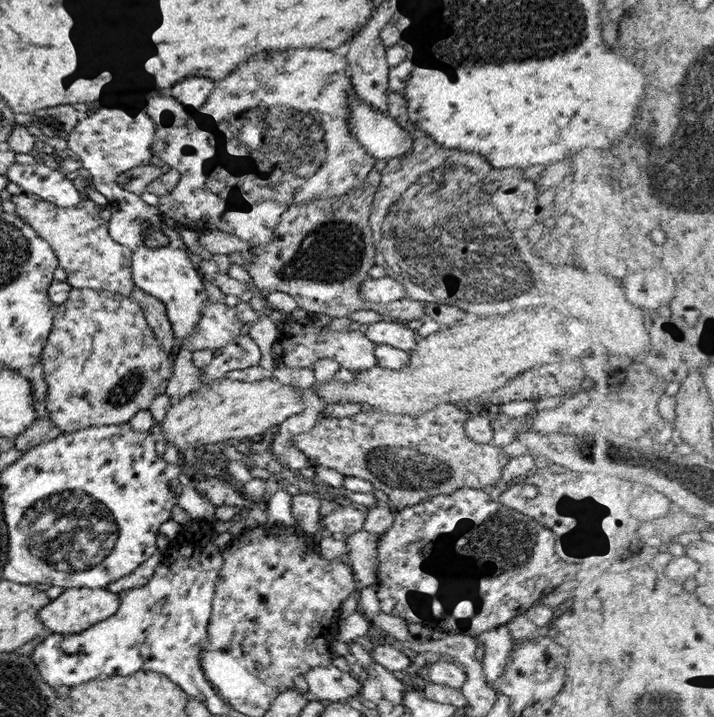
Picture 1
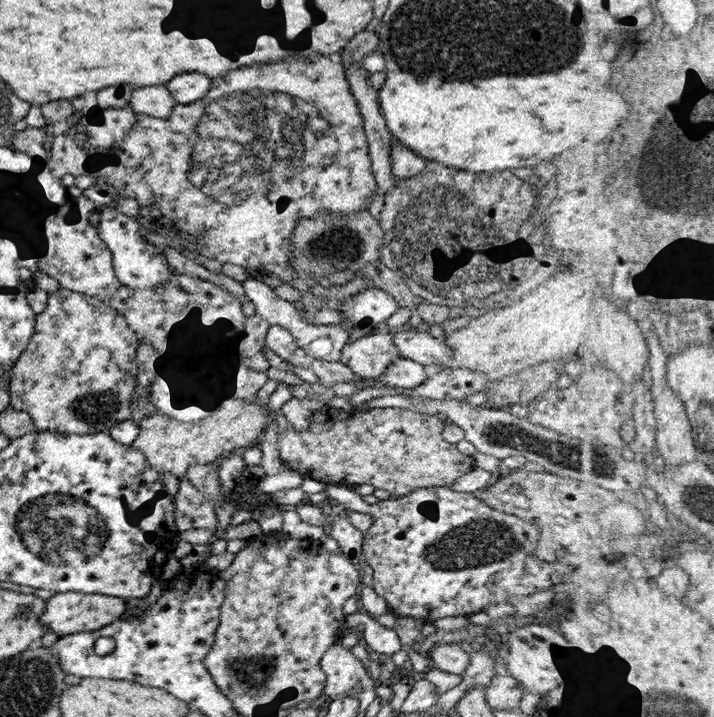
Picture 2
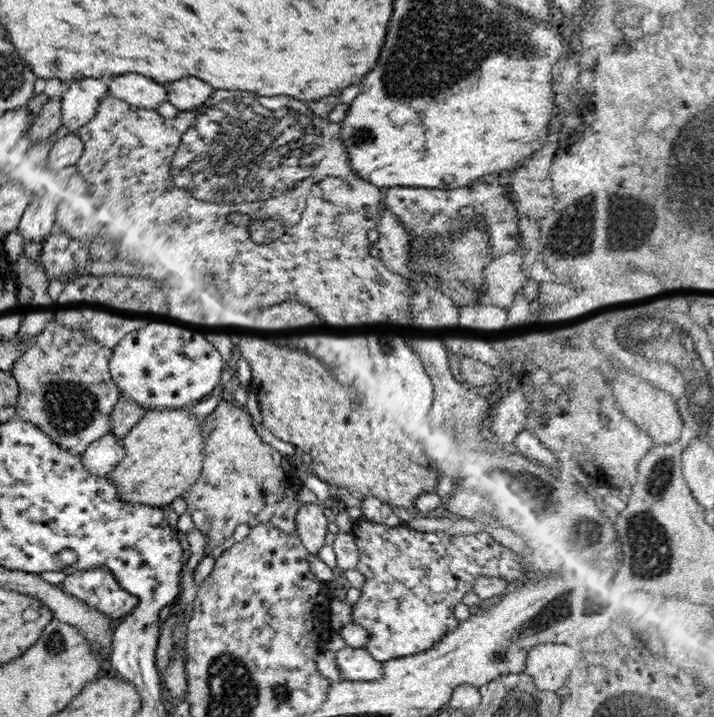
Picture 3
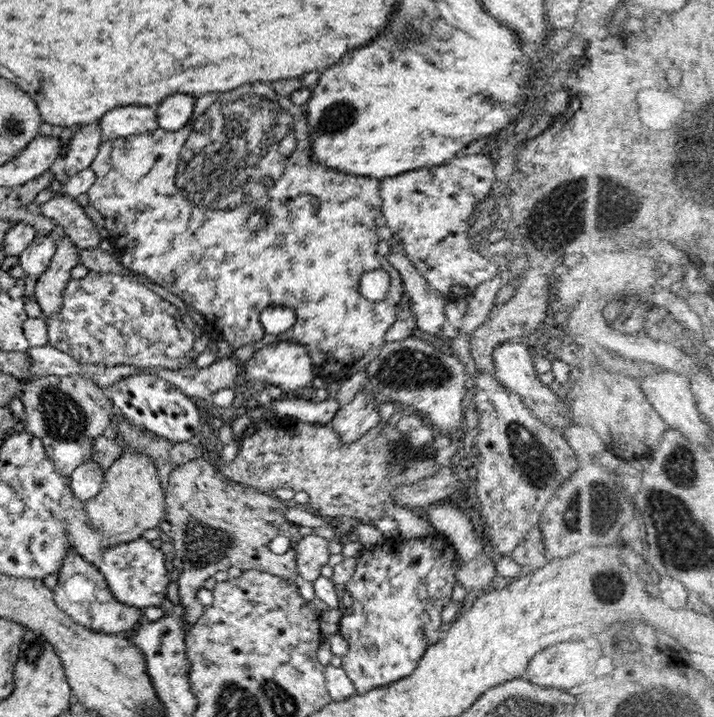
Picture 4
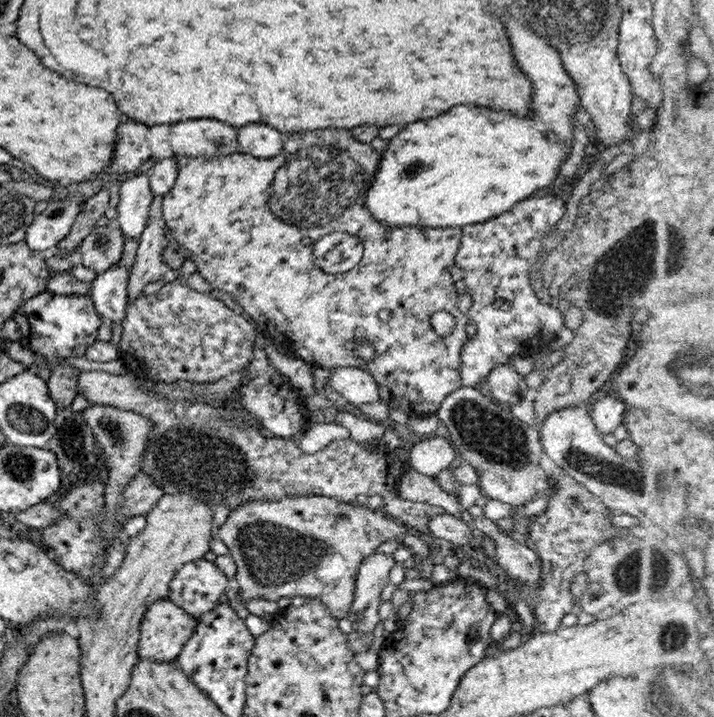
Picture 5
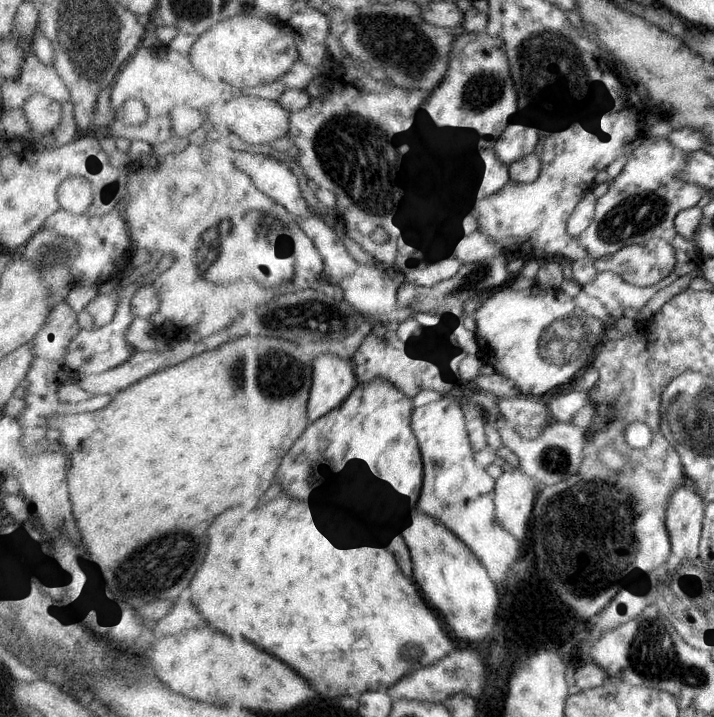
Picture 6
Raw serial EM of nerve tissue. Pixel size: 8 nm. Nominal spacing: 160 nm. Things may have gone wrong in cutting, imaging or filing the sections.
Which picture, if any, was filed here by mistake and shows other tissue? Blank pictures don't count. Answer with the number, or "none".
6

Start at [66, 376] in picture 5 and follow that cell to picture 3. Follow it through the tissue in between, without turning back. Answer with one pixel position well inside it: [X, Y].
[0, 388]

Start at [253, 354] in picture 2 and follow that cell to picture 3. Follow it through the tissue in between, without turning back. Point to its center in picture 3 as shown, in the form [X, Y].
[370, 453]

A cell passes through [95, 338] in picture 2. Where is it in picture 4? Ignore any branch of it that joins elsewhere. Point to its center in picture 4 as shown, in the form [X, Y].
[65, 413]

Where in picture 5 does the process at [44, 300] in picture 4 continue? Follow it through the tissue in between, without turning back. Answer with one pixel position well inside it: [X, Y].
[149, 266]

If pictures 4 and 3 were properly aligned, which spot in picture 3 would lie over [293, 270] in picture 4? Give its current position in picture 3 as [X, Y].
[286, 256]

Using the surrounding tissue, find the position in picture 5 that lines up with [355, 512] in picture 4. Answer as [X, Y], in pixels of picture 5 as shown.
[419, 536]

